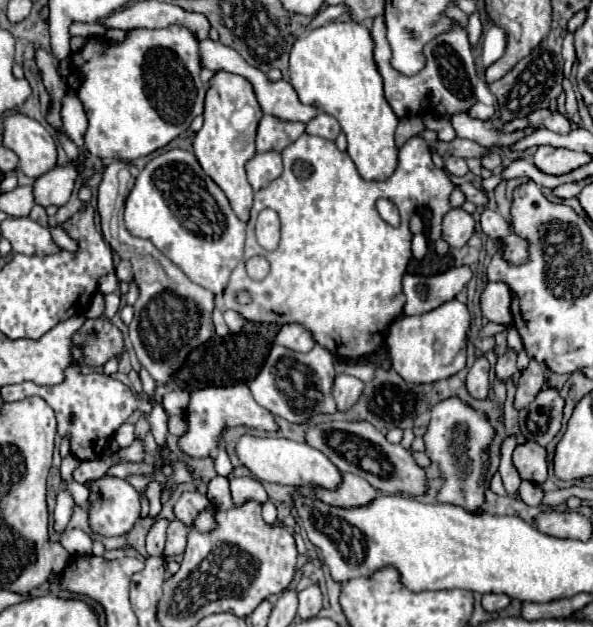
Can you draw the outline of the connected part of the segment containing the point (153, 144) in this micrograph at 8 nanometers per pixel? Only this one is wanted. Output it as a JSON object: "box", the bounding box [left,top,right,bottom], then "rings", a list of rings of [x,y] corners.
{"box":[73,25,205,161],"rings":[[[181,25],[165,29],[131,29],[119,45],[109,45],[105,39],[89,39],[83,51],[73,55],[73,69],[85,77],[77,95],[89,119],[85,147],[95,157],[133,161],[149,155],[183,135],[191,127],[191,121],[203,113],[205,85],[199,79],[199,47],[195,35]]]}

